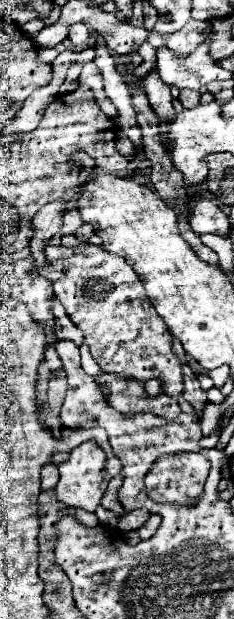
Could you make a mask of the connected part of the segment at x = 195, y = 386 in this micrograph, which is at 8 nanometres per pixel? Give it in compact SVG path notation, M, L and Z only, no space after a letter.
M173 340L173 352L175 352L175 356L181 360L181 364L183 364L183 384L185 384L185 390L183 390L183 398L187 400L187 402L191 402L193 406L197 406L197 410L199 410L199 414L201 414L201 402L205 402L207 400L207 392L201 389L199 386L199 382L197 382L197 378L195 378L195 374L193 374L193 370L191 370L191 366L187 364L187 358L185 358L185 352L181 350L181 344L177 346L179 342L177 340Z

